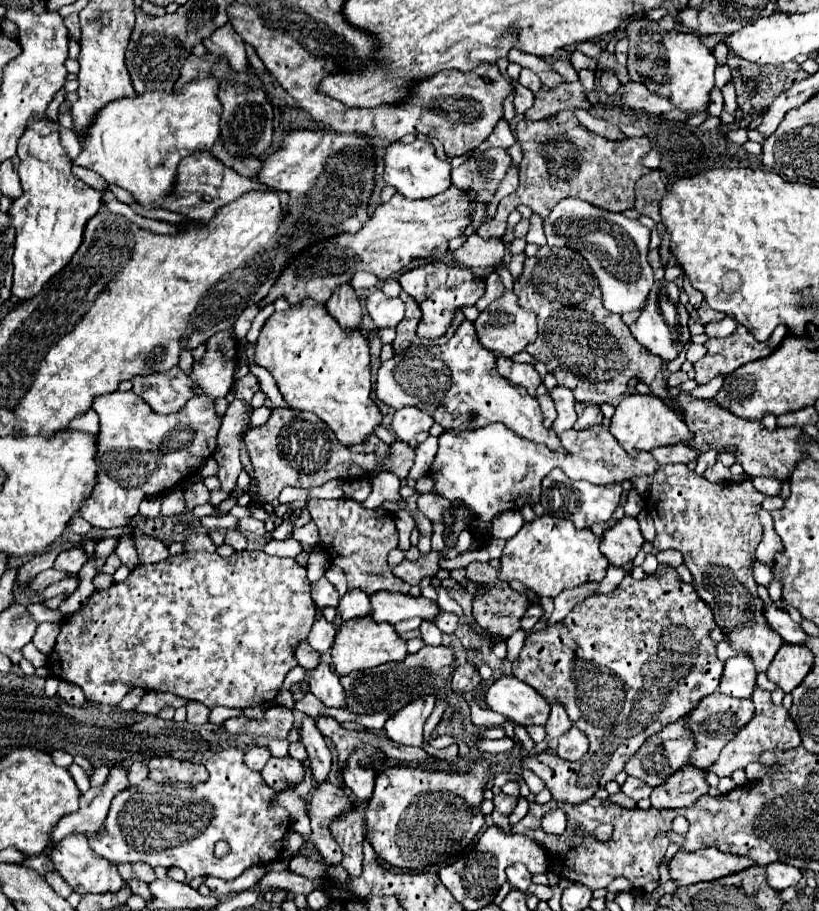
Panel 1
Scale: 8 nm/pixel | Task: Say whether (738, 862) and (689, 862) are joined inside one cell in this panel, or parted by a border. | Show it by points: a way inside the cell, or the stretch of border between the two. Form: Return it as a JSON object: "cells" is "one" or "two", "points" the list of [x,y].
{"cells":"one","points":[[714,862]]}

